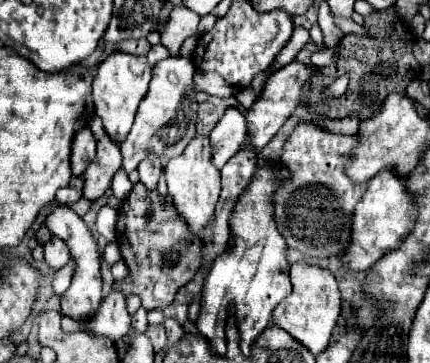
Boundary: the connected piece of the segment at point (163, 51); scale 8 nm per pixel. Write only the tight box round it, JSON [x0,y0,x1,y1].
[146,44,170,65]

